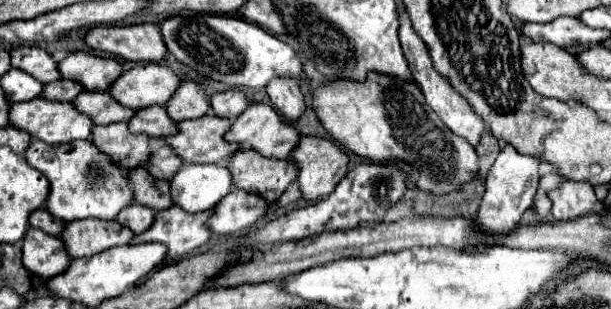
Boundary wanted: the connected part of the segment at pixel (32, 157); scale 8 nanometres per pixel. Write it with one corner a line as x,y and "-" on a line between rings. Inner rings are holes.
34,140
26,150
26,160
40,170
50,182
46,210
66,222
82,218
116,220
118,212
134,202
134,192
128,182
128,170
120,168
108,154
100,152
88,140
68,144
46,144

